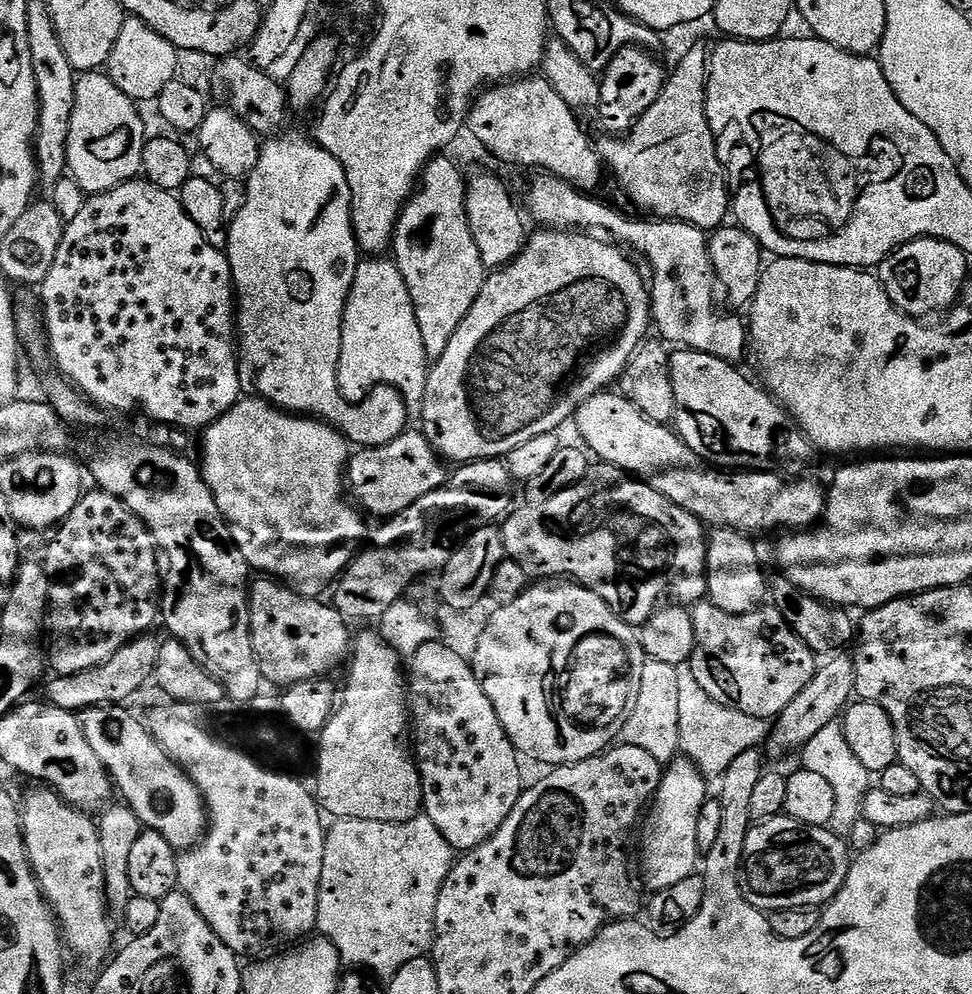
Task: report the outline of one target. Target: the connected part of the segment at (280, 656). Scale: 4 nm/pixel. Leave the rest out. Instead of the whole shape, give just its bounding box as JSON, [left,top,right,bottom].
[248,578,350,686]

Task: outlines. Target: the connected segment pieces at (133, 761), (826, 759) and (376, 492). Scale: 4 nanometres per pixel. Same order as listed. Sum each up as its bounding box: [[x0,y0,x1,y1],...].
[[79,704,208,850],[802,722,870,838],[346,430,446,517]]

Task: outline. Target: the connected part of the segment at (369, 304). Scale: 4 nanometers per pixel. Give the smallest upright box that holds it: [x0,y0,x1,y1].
[336,258,429,413]

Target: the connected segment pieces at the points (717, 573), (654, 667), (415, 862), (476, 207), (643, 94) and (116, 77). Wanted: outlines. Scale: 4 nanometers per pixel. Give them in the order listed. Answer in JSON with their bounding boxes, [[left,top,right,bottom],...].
[[707,528,770,614],[619,659,681,766],[316,814,454,978],[467,172,528,270],[600,46,666,134],[106,16,178,102]]

